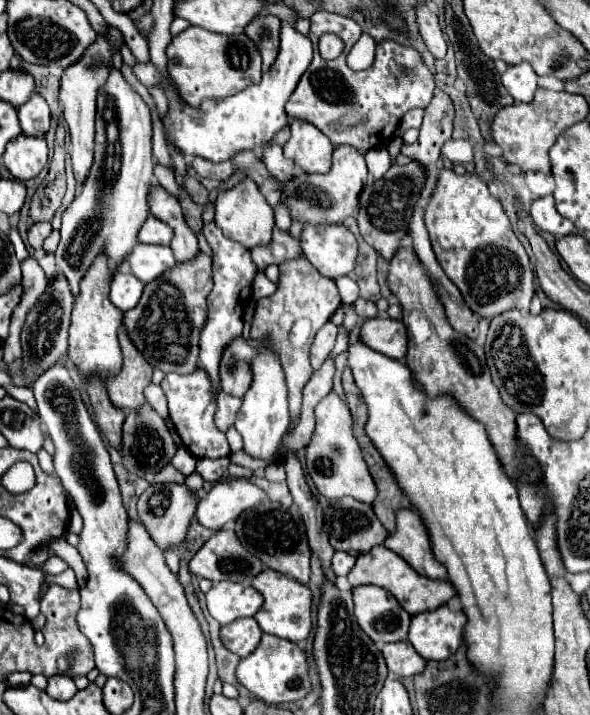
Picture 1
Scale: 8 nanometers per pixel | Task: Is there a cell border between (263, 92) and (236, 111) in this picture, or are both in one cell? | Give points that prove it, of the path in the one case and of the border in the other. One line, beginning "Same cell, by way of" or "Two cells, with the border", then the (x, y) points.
Same cell, by way of (250, 106)

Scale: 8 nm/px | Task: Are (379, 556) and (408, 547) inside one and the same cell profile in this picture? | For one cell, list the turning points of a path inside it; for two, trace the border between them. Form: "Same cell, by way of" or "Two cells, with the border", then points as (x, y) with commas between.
Two cells, with the border (384, 544), (387, 548), (399, 554), (420, 575), (432, 578), (433, 580), (450, 582)

